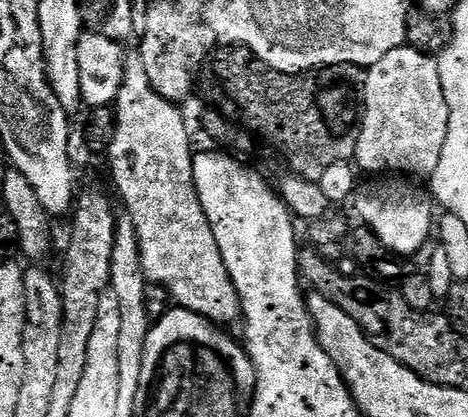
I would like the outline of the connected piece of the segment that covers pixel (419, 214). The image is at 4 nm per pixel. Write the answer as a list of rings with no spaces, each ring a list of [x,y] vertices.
[[[374,179],[371,181],[374,182],[371,185],[363,184],[356,193],[358,213],[362,216],[361,224],[373,229],[375,235],[393,253],[405,255],[405,253],[420,252],[425,247],[426,240],[432,237],[432,230],[436,225],[435,206],[431,198],[425,192],[422,194],[416,186],[409,185],[409,183],[414,183],[406,179]]]

